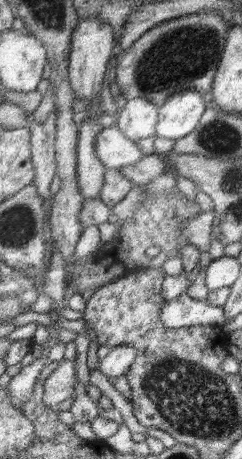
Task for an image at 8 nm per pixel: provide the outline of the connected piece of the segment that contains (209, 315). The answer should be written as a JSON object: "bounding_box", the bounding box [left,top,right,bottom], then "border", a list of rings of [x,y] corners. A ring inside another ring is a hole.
{"bounding_box":[160,293,226,329],"border":[[[182,293],[178,298],[165,300],[160,307],[161,323],[169,329],[200,325],[223,326],[226,323],[223,308],[209,305],[206,300],[191,298]]]}

